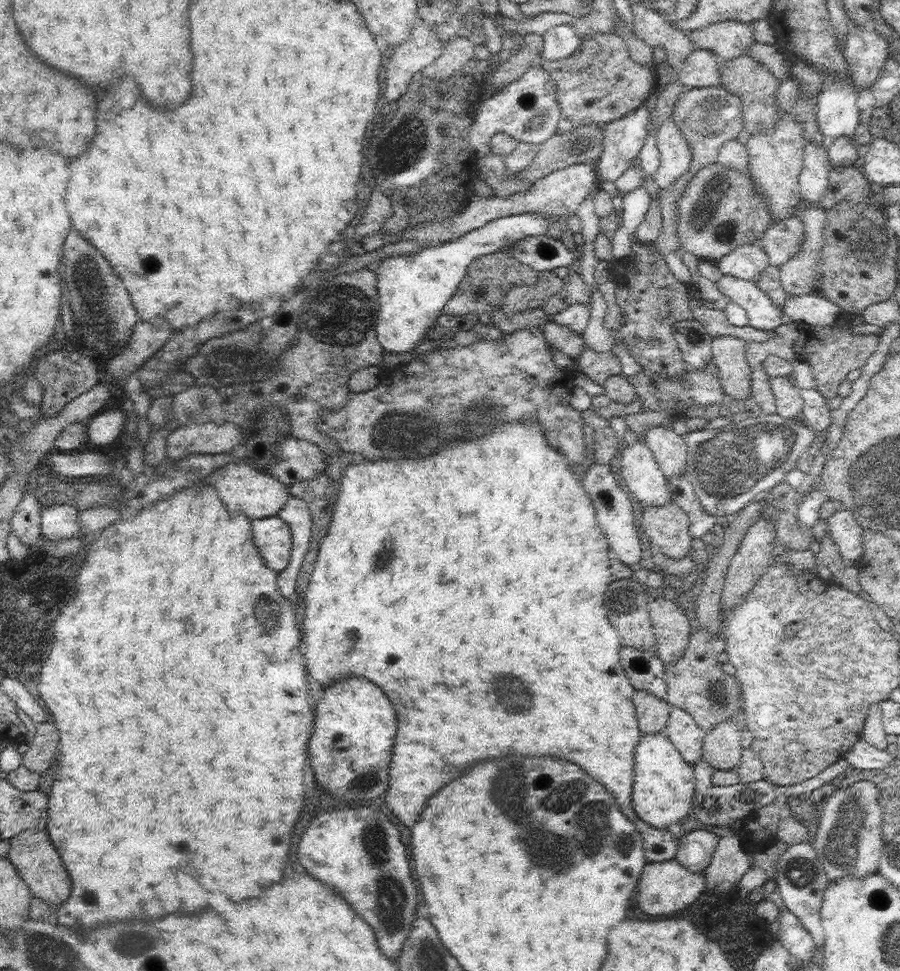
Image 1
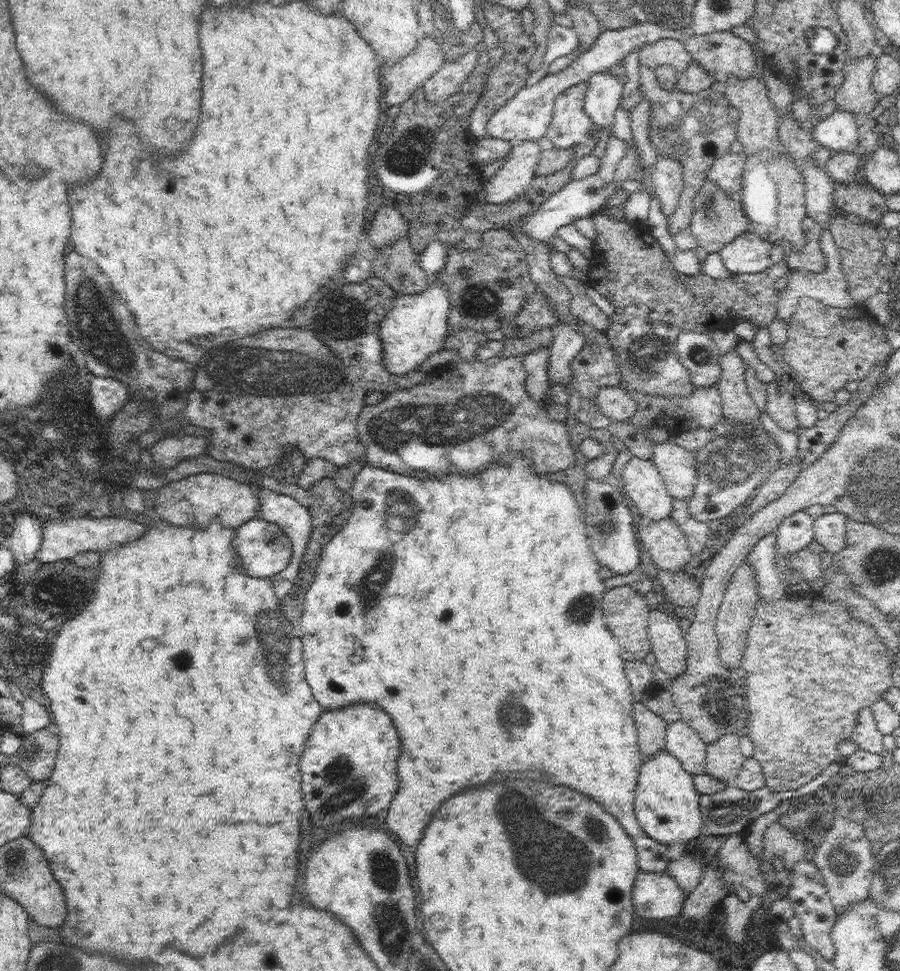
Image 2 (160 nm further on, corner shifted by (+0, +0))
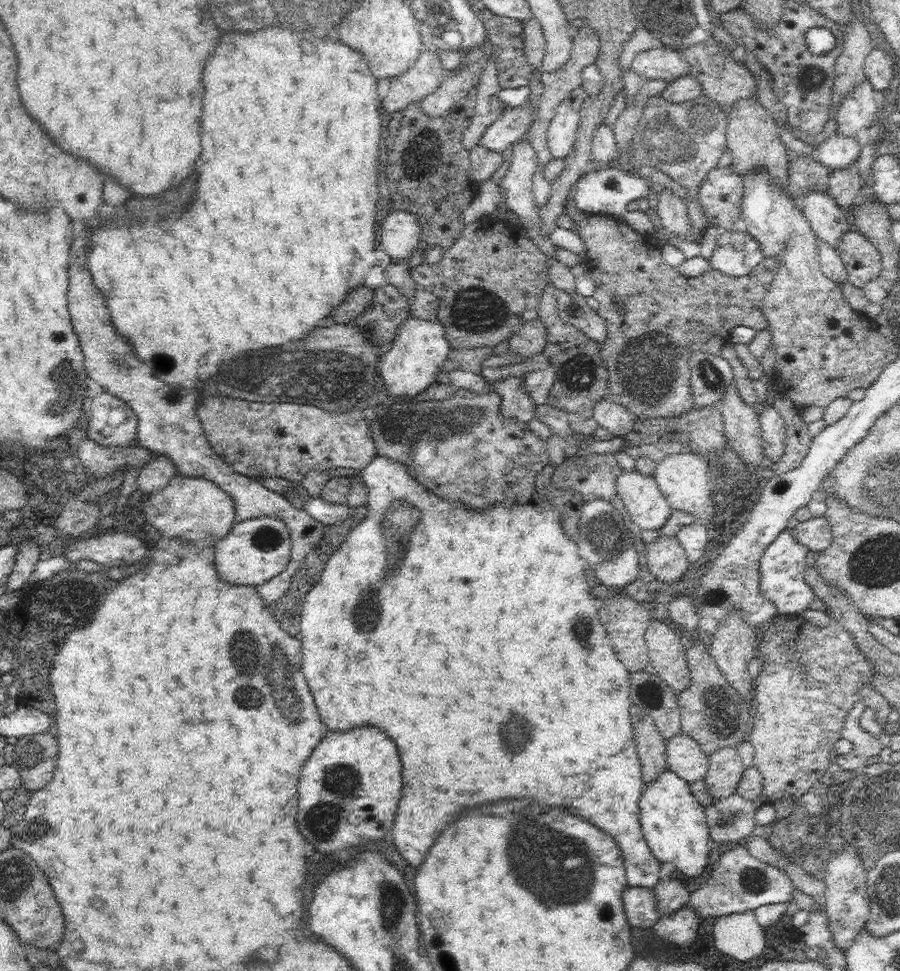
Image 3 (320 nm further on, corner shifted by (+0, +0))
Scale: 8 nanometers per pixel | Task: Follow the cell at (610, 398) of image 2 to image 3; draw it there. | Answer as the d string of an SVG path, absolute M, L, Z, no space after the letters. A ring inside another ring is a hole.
M611 397L596 402L593 417L601 428L611 432L614 437L624 437L636 428L637 418L625 406L616 404Z

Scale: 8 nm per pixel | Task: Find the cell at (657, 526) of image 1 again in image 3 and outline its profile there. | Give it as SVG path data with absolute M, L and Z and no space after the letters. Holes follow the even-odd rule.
M661 529L656 531L657 532L654 532L655 540L646 545L645 558L647 559L648 570L645 575L647 577L657 579L660 584L667 582L672 584L672 582L680 580L686 570L688 570L688 566L690 564L689 558L677 537L668 538L661 534Z

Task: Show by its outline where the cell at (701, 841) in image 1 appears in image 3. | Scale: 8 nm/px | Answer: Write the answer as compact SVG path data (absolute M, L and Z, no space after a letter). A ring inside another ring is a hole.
M671 878L670 881L657 882L653 888L657 898L657 909L661 916L670 916L678 909L687 904L694 887L691 883L685 881L685 884L677 878Z

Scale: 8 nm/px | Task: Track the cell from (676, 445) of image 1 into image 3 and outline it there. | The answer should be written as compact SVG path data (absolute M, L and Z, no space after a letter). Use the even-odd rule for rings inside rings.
M692 453L669 455L656 464L653 476L672 510L683 510L694 518L706 520L714 518L716 512L716 503L712 498L714 481L710 477L712 474L708 466L708 461Z

